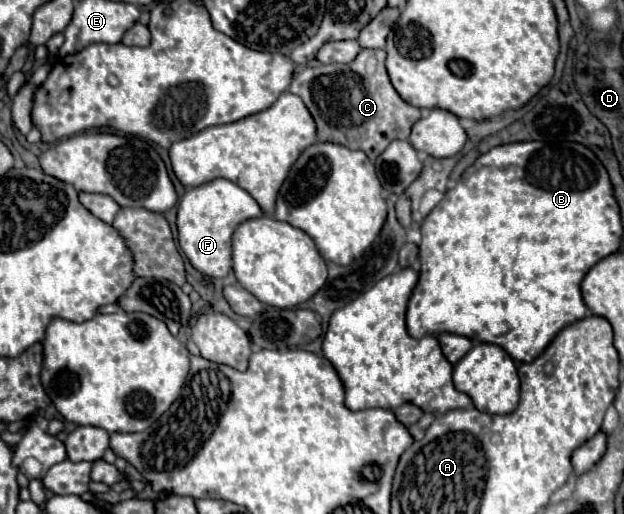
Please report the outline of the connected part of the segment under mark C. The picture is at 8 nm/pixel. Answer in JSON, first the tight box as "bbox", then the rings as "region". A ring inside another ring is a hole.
{"bbox":[289,49,421,161],"region":[[[363,49],[355,61],[347,63],[347,65],[317,65],[317,67],[307,67],[303,69],[299,75],[293,77],[289,91],[299,95],[305,103],[305,107],[311,111],[315,123],[317,123],[317,141],[329,141],[329,143],[337,143],[337,145],[345,145],[349,149],[359,149],[363,153],[367,153],[367,157],[371,161],[375,161],[379,157],[379,153],[383,153],[383,149],[387,149],[387,145],[395,139],[407,139],[411,133],[411,127],[415,125],[415,121],[419,121],[421,111],[413,105],[409,105],[407,101],[403,101],[399,97],[399,93],[393,89],[389,77],[387,77],[387,69],[385,69],[385,49]]]}

